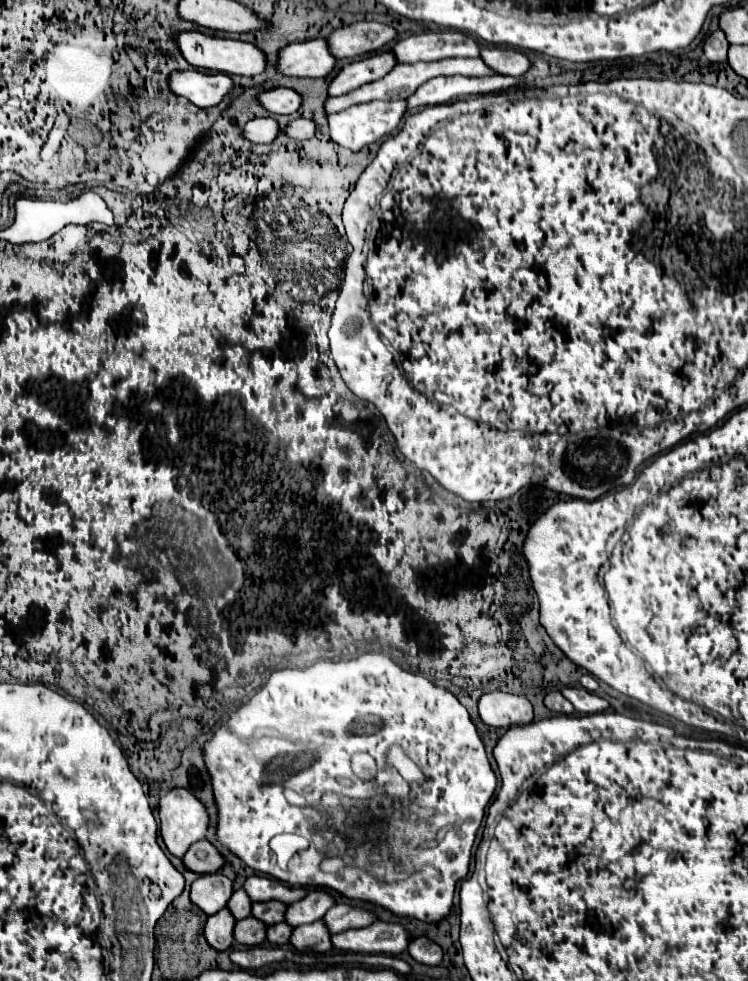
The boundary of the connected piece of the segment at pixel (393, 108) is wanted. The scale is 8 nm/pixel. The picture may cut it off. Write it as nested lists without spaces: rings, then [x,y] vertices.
[[[370,101],[370,103],[360,103],[352,105],[340,113],[332,113],[328,117],[328,133],[334,143],[348,147],[352,151],[360,151],[364,145],[376,143],[384,137],[390,137],[398,131],[400,121],[406,113],[406,101]]]

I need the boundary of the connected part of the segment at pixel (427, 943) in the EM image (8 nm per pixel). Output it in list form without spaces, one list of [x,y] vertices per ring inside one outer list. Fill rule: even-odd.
[[[416,937],[410,947],[408,947],[410,955],[426,965],[438,965],[442,963],[442,947],[438,943],[434,943],[428,937]]]

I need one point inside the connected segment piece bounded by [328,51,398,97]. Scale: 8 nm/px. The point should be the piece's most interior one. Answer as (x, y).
(371, 68)

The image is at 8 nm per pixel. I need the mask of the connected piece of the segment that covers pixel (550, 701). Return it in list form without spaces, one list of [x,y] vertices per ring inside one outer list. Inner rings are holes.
[[[548,693],[544,697],[544,705],[554,713],[564,713],[564,715],[572,715],[574,713],[572,703],[566,697],[562,697],[562,693]]]

